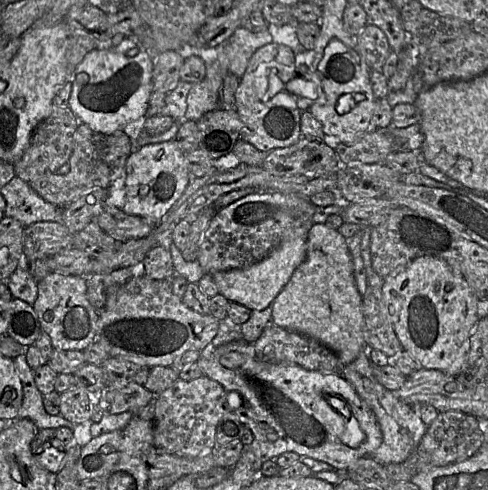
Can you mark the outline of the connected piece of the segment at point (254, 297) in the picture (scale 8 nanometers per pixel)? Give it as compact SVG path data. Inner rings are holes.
M309 227L293 228L263 260L245 268L213 272L212 277L219 293L230 302L237 302L250 310L262 310L268 307L304 260L308 232Z

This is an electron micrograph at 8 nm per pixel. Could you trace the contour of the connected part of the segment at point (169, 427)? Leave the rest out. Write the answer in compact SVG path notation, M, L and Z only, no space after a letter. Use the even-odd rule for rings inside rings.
M202 376L185 381L178 379L172 386L155 396L154 401L154 445L167 453L194 458L212 453L216 448L218 423L230 410L239 406L236 392L228 393L217 381Z

